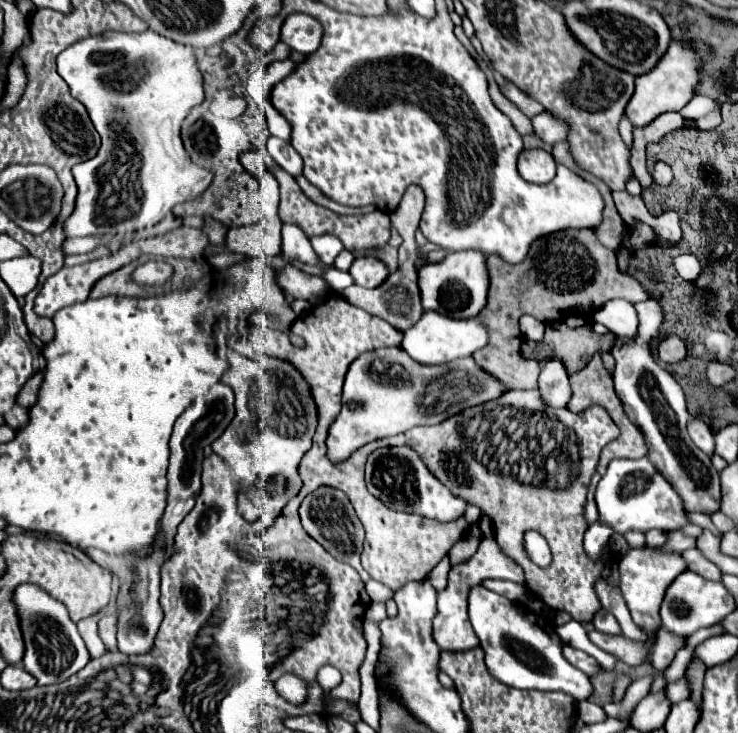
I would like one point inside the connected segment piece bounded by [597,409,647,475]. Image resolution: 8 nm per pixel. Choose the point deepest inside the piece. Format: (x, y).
(630, 444)

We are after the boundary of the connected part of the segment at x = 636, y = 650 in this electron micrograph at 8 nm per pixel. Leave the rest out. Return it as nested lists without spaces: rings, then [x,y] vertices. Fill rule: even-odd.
[[[591,631],[589,633],[589,639],[603,651],[615,655],[617,659],[625,661],[627,665],[635,667],[639,663],[645,661],[647,653],[649,653],[649,647],[651,647],[651,641],[649,643],[635,643],[635,641],[629,641],[625,637],[613,637],[613,635],[603,635],[599,631]]]

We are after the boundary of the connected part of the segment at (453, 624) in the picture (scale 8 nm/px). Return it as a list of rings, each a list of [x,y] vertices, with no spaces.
[[[485,537],[477,553],[469,561],[463,561],[461,565],[453,565],[449,571],[447,587],[437,593],[437,617],[433,617],[433,637],[443,651],[467,651],[479,645],[477,635],[469,627],[467,595],[473,585],[481,585],[485,579],[509,579],[509,581],[525,583],[523,569],[501,551],[501,547],[495,543],[493,537]]]

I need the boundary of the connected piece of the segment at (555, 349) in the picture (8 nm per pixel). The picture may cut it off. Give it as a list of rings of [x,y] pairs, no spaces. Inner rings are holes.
[[[555,321],[555,323],[547,325],[543,341],[539,341],[539,343],[525,341],[523,343],[523,355],[529,357],[529,359],[543,359],[543,357],[551,357],[553,359],[553,357],[559,357],[559,359],[565,361],[567,371],[575,373],[575,371],[581,371],[597,351],[611,351],[613,343],[615,343],[615,335],[597,335],[593,331],[593,327],[587,325],[587,323],[583,327],[569,329],[563,321]]]

